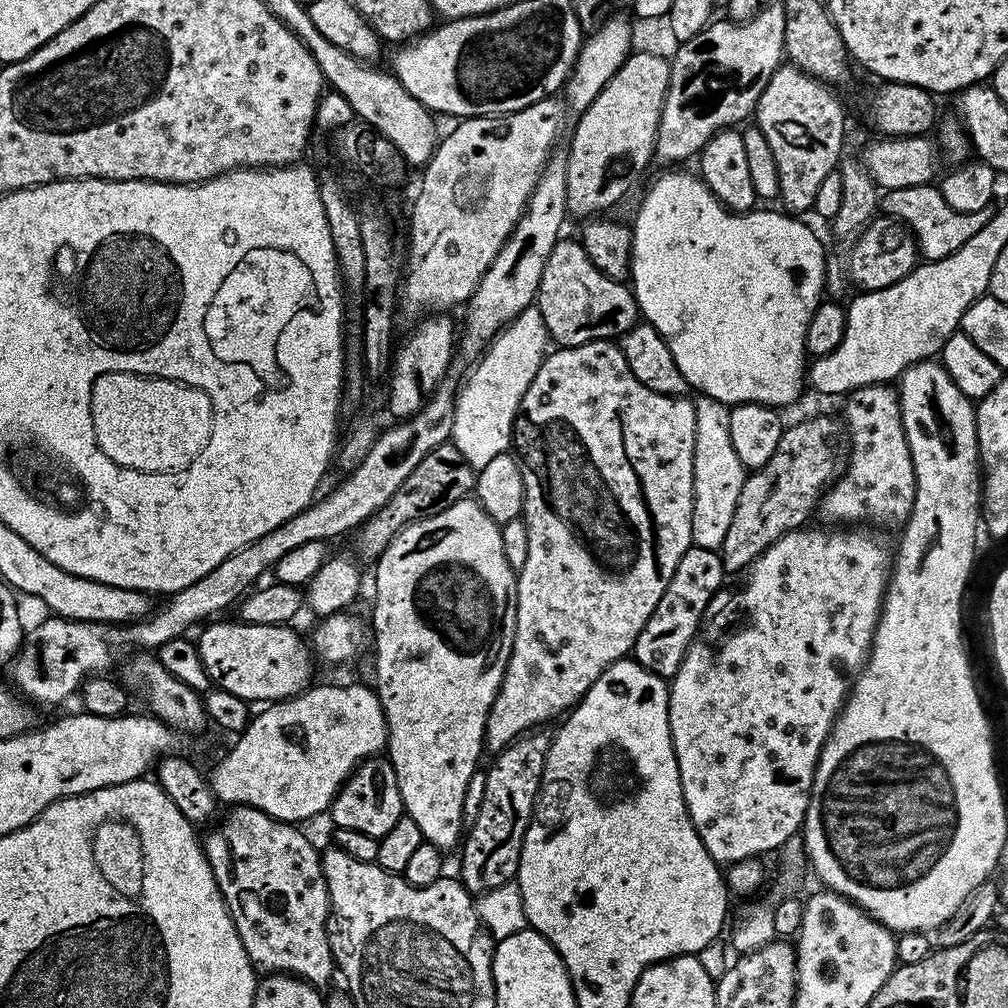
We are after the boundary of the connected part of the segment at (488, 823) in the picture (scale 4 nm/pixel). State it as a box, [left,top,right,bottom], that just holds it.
[458,730,552,897]

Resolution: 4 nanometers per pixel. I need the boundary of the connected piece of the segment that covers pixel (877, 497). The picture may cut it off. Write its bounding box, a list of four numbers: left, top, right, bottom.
[818,383,916,526]

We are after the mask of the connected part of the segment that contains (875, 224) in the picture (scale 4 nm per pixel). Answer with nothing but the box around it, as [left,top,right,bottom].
[846,215,918,292]

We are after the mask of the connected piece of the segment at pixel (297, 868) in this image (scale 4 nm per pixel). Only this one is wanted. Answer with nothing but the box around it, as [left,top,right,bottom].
[203,804,334,986]

